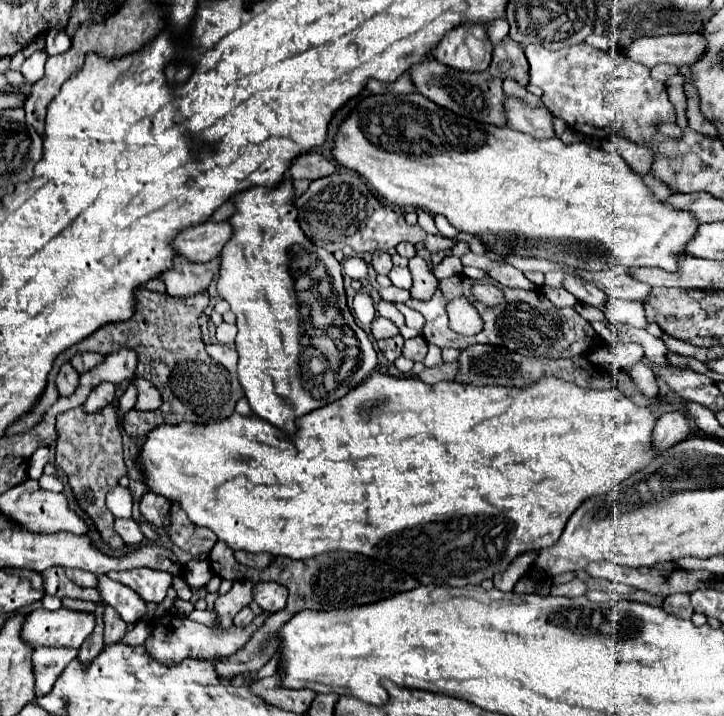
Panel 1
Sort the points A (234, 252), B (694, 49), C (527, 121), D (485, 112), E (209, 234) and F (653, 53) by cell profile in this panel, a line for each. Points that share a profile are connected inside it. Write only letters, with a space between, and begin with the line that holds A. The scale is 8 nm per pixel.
A
B F
C
D
E

